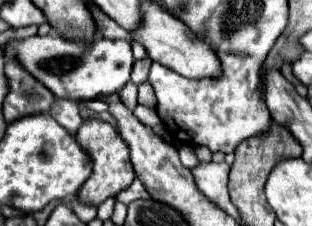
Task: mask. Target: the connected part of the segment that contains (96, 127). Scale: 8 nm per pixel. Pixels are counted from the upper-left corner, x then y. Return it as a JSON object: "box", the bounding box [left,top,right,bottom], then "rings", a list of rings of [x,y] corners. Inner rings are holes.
{"box":[77,120,135,206],"rings":[[[85,120],[81,124],[81,128],[77,130],[77,142],[87,150],[91,152],[91,158],[93,158],[93,174],[89,176],[89,180],[81,186],[79,190],[79,200],[85,202],[85,204],[95,204],[99,206],[105,198],[109,196],[115,196],[121,188],[127,188],[133,178],[135,178],[135,172],[133,172],[133,166],[131,166],[131,158],[129,158],[129,146],[125,144],[125,140],[119,136],[117,128],[113,124],[107,124],[103,120]]]}

